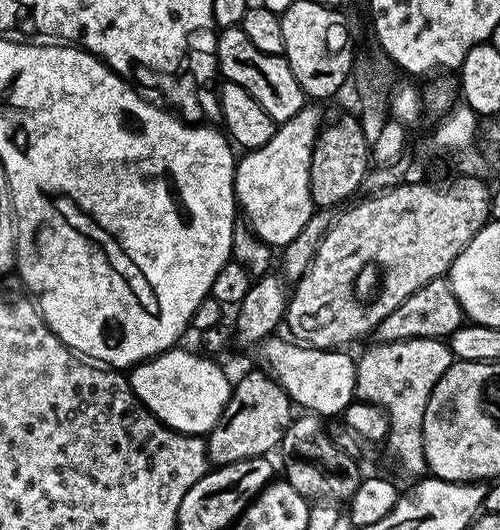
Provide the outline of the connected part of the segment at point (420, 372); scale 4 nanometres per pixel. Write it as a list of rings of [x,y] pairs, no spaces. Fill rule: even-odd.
[[[412,339],[411,341],[395,341],[394,343],[374,342],[373,347],[366,349],[362,355],[356,356],[357,361],[357,394],[356,398],[362,403],[370,403],[380,407],[389,419],[389,438],[387,448],[389,455],[413,477],[426,474],[425,450],[423,449],[423,413],[427,413],[429,395],[435,385],[447,373],[447,369],[455,362],[453,350],[444,339]]]

